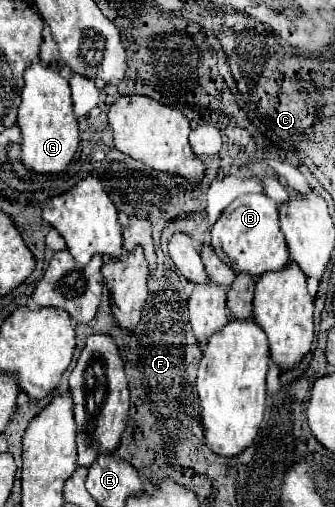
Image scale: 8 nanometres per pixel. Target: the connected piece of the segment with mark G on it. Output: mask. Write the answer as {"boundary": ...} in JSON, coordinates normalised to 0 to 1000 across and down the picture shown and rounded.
{"boundary":[[[116,116],[75,136],[75,172],[63,179],[63,207],[51,223],[63,254],[63,318],[110,341],[182,341],[218,314],[236,286],[230,235],[218,227],[218,199],[206,160],[182,152],[158,128],[128,128]]]}

